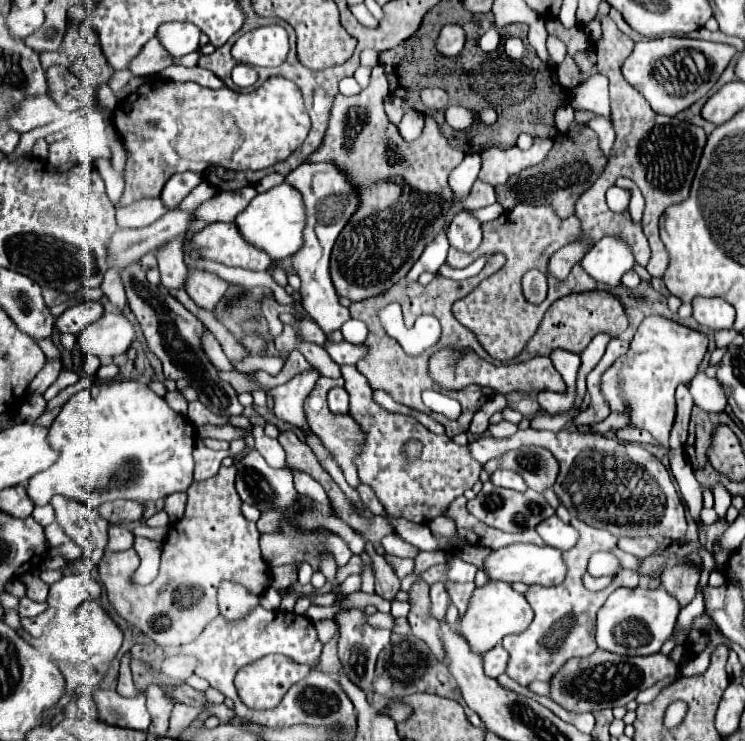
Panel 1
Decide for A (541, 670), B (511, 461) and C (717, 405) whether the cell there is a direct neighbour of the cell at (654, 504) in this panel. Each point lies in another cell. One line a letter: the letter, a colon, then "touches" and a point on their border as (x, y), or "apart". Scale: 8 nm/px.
A: touches (593, 527)
B: touches (532, 445)
C: apart

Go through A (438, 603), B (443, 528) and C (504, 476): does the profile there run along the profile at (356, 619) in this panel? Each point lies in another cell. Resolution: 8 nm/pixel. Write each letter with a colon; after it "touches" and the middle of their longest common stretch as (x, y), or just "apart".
A: apart
B: apart
C: apart

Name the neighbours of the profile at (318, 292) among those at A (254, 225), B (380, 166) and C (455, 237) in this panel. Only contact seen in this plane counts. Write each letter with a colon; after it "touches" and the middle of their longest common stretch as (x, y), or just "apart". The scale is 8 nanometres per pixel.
A: touches (304, 215)
B: touches (348, 218)
C: apart

